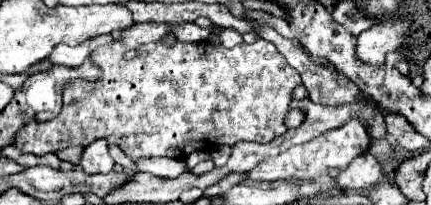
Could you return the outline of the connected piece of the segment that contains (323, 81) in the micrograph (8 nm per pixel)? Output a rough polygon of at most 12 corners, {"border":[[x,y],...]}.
{"border":[[269,27],[259,37],[275,43],[301,75],[313,103],[355,101],[361,91],[329,67],[309,61],[301,47]]}

